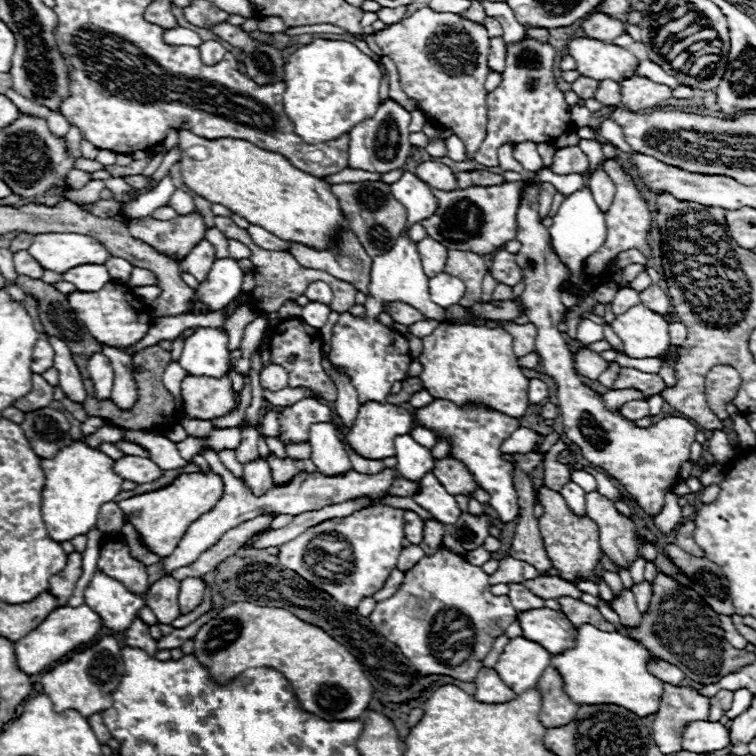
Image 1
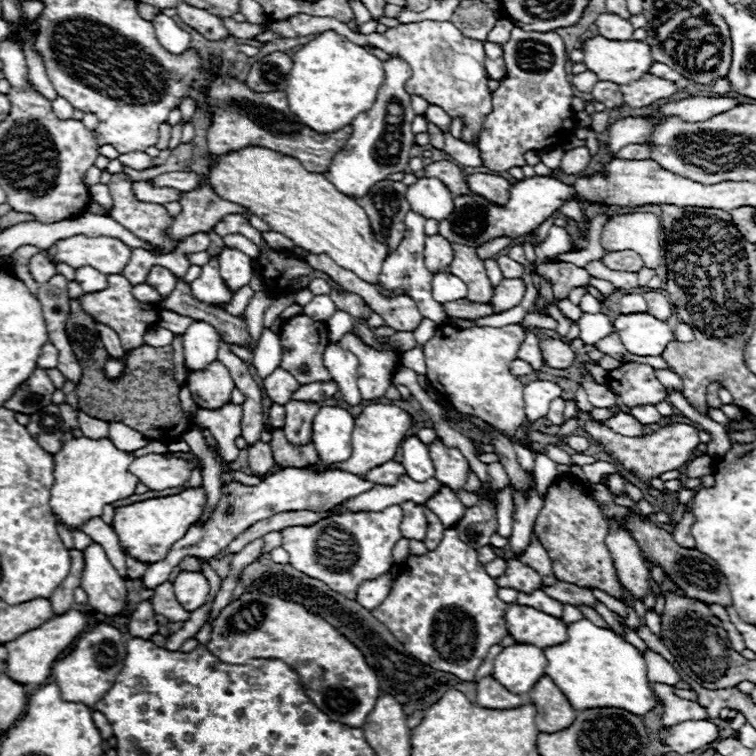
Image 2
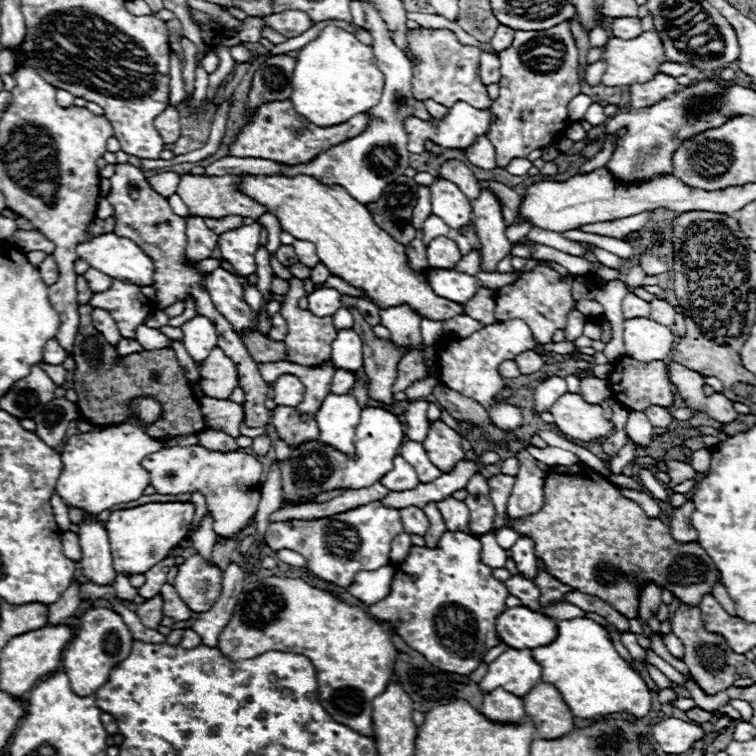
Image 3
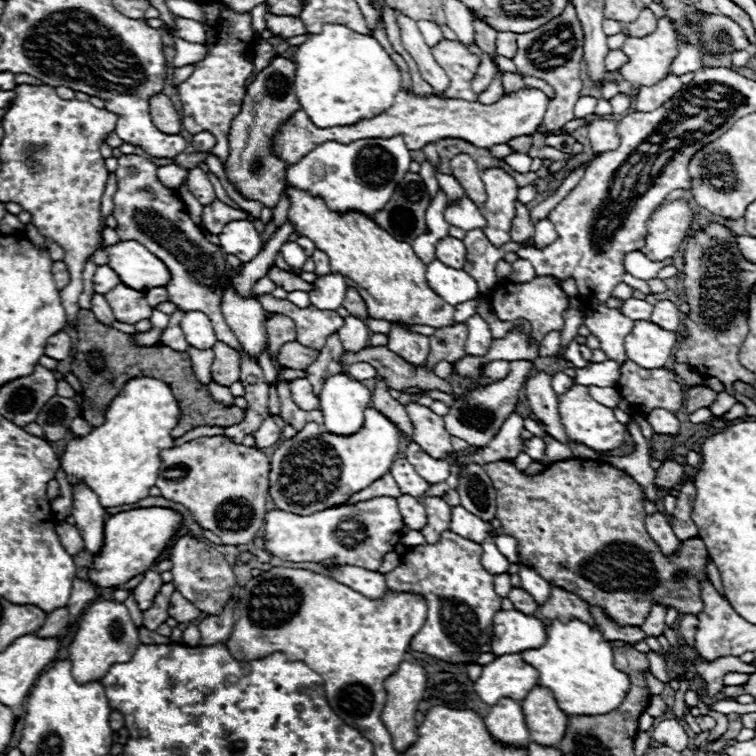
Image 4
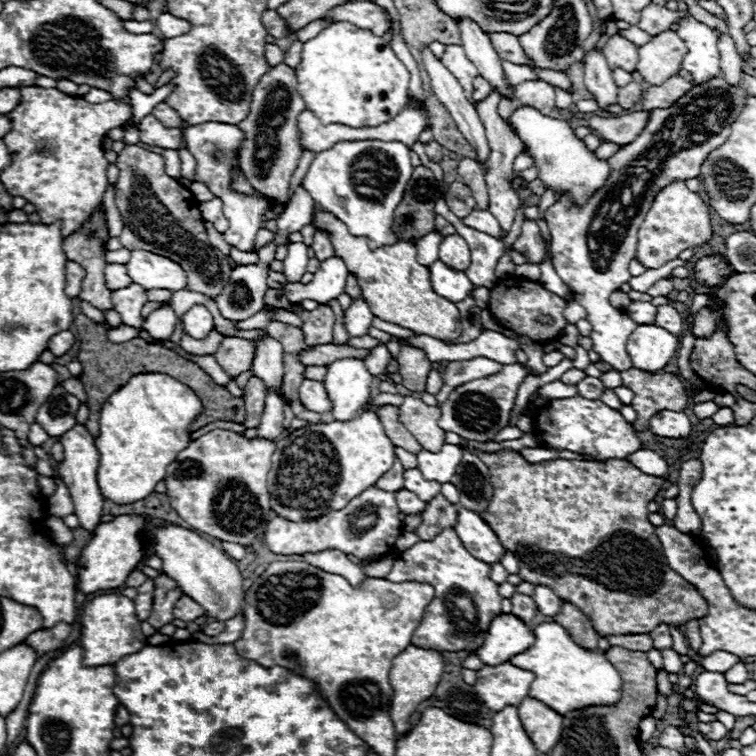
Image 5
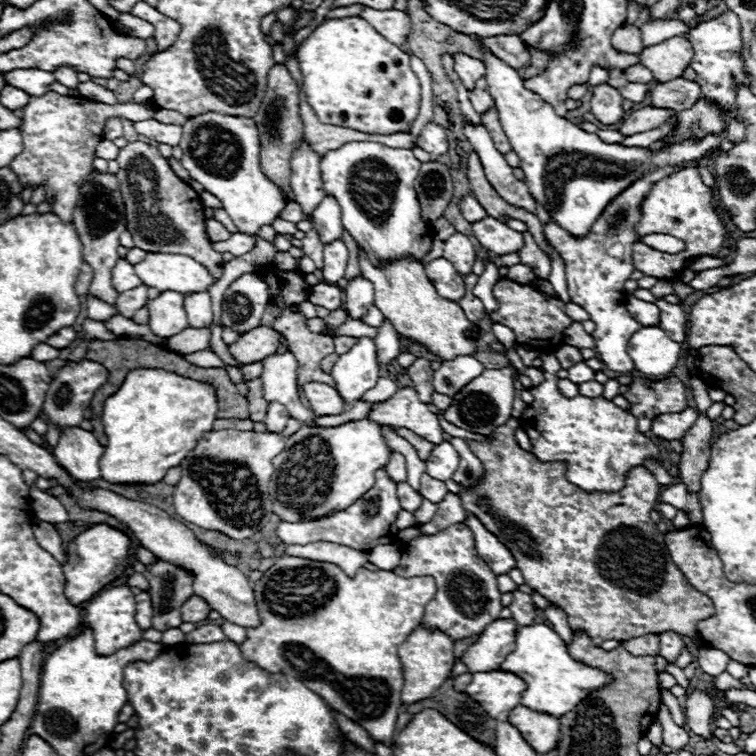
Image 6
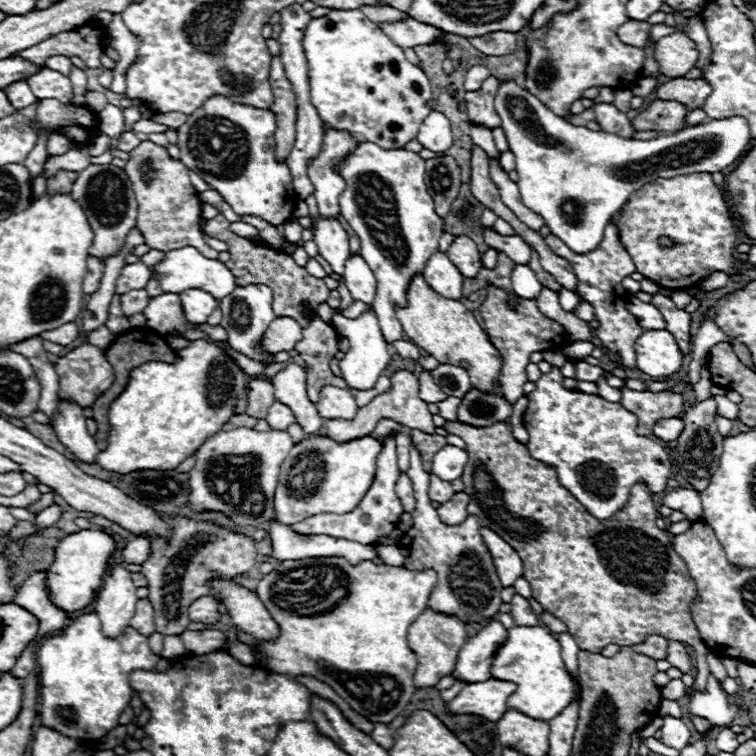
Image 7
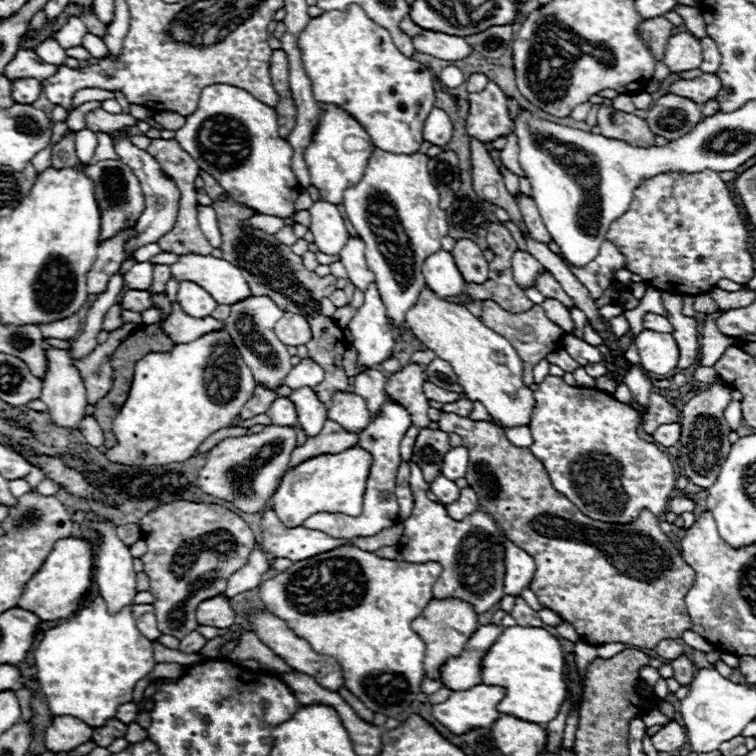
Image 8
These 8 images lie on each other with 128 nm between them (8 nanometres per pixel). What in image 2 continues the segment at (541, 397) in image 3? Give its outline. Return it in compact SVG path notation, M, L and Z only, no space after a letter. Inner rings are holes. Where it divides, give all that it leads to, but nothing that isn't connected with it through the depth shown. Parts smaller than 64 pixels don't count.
M536 380L524 388L524 402L526 402L526 418L532 423L538 418L544 418L548 412L548 404L554 398L562 396L562 388L556 382ZM532 450L535 458L534 476L536 480L536 490L540 497L544 498L548 487L557 477L557 464L547 455Z

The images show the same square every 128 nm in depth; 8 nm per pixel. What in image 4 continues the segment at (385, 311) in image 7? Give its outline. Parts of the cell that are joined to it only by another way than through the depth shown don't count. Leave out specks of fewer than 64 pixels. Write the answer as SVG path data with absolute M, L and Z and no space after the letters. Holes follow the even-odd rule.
M402 136L364 138L350 144L324 142L300 162L292 164L286 172L286 180L290 186L322 198L334 212L362 212L374 220L374 214L388 204L394 188L406 176L410 160L410 150L406 148ZM358 362L358 364L348 366L348 374L356 376L358 380L370 380L370 378L376 376L376 368L368 362Z

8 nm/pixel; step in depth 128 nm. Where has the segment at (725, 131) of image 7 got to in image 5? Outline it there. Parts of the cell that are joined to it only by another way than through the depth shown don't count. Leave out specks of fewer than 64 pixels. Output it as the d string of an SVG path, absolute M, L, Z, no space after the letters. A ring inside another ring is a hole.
M460 20L460 34L464 40L464 52L466 56L476 64L478 72L482 78L486 78L492 88L496 88L500 92L500 96L512 96L510 88L512 84L508 82L504 68L502 68L502 60L498 58L488 34L484 30L480 30L480 26L476 26L472 20ZM520 106L512 112L510 122L522 144L528 148L528 154L538 168L538 178L546 188L554 188L562 196L568 194L576 204L586 204L594 192L604 186L610 174L608 160L598 158L596 152L588 150L584 140L574 134L566 120L544 116L532 106Z

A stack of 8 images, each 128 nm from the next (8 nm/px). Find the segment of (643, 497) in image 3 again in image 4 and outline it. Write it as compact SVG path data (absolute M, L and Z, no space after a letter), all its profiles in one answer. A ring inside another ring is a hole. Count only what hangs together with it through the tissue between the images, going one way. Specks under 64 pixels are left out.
M662 512L646 516L646 530L656 540L656 544L662 550L662 554L666 554L666 556L674 554L682 544L682 540L678 540L674 536L674 532L670 528L670 522L668 522L668 516L662 514Z

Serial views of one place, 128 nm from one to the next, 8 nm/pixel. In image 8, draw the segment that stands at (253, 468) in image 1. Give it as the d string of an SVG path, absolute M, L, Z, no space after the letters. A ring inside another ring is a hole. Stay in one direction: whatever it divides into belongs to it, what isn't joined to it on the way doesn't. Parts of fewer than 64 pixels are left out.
M276 398L274 404L268 408L268 418L272 424L284 424L284 426L298 426L298 414L296 406L290 398Z

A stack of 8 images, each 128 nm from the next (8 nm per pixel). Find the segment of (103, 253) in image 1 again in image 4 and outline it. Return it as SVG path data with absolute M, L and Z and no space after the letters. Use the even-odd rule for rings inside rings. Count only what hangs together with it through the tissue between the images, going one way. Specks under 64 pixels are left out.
M134 240L104 246L104 250L110 256L108 266L120 276L126 286L132 286L136 290L150 290L166 286L172 278L166 264Z

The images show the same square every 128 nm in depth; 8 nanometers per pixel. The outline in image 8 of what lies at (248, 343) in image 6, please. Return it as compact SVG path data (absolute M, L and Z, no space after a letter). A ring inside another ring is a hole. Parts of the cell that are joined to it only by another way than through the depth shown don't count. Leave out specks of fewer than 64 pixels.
M286 312L280 318L280 322L276 322L274 332L276 336L280 336L280 340L284 340L284 344L290 344L290 346L306 344L312 338L308 320L302 314L292 314L292 312Z

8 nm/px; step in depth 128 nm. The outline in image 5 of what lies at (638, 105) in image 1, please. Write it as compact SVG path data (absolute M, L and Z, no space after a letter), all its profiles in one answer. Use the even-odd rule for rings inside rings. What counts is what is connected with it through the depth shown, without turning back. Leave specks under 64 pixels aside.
M672 76L660 86L648 86L642 98L642 106L648 110L654 108L670 108L676 100L680 100L688 90L692 88L692 82L684 80L682 76Z

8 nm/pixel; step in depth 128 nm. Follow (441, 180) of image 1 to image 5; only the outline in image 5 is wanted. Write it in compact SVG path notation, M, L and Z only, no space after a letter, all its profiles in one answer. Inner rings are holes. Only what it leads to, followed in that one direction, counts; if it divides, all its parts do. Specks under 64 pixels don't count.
M464 158L464 160L460 160L458 174L460 174L462 182L474 192L478 208L480 210L488 210L490 196L488 196L488 186L486 186L486 180L484 180L482 166L476 160L472 160L472 158Z

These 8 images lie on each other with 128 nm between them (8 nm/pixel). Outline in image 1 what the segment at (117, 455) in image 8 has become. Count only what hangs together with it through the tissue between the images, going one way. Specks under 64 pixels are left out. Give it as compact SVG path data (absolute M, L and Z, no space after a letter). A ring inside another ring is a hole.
M72 442L62 448L54 458L42 460L46 484L42 490L42 516L50 536L56 542L72 540L74 536L86 534L96 526L100 506L114 500L122 492L122 482L114 472L114 460L100 448L90 448L84 442Z

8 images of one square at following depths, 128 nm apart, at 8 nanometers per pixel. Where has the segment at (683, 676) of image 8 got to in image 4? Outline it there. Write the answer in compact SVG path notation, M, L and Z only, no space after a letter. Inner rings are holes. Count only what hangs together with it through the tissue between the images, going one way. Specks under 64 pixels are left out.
M654 604L650 610L648 620L644 622L644 626L640 626L648 636L662 636L664 634L664 616L666 616L666 608L662 604Z

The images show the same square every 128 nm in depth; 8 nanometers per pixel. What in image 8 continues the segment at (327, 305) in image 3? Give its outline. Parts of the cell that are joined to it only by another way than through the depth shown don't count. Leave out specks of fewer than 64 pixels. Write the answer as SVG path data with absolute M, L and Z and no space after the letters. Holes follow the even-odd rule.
M318 200L312 204L310 212L310 232L314 234L314 244L324 254L340 254L344 242L348 240L348 230L344 218L336 204Z

